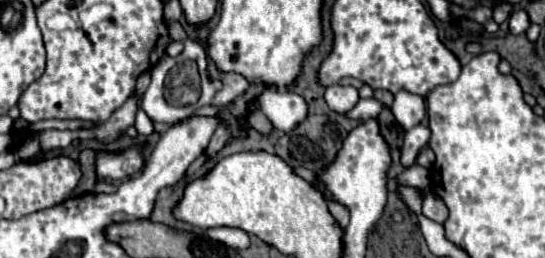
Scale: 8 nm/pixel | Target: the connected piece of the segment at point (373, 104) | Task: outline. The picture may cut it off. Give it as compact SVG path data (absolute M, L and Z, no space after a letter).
M368 98L368 100L358 100L358 104L352 110L348 110L344 116L350 120L366 122L368 118L376 118L380 114L380 110L382 110L382 104L374 98Z

